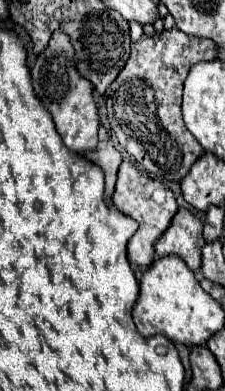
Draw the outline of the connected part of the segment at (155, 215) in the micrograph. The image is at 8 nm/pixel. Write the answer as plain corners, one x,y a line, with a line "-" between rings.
123,161
121,167
119,167
119,175
117,175
117,185
115,185
115,193
113,193
113,203
115,207
133,217
137,223
139,223
139,229
137,233
131,237
129,245
127,245
127,255
129,255
129,261
135,263
137,267
151,267
151,263
155,261
155,241
167,231
167,227
171,225
175,213
177,213
177,201
175,201
175,195
173,191
161,183
161,181
155,181
147,175
143,175
135,165
131,165
129,161

